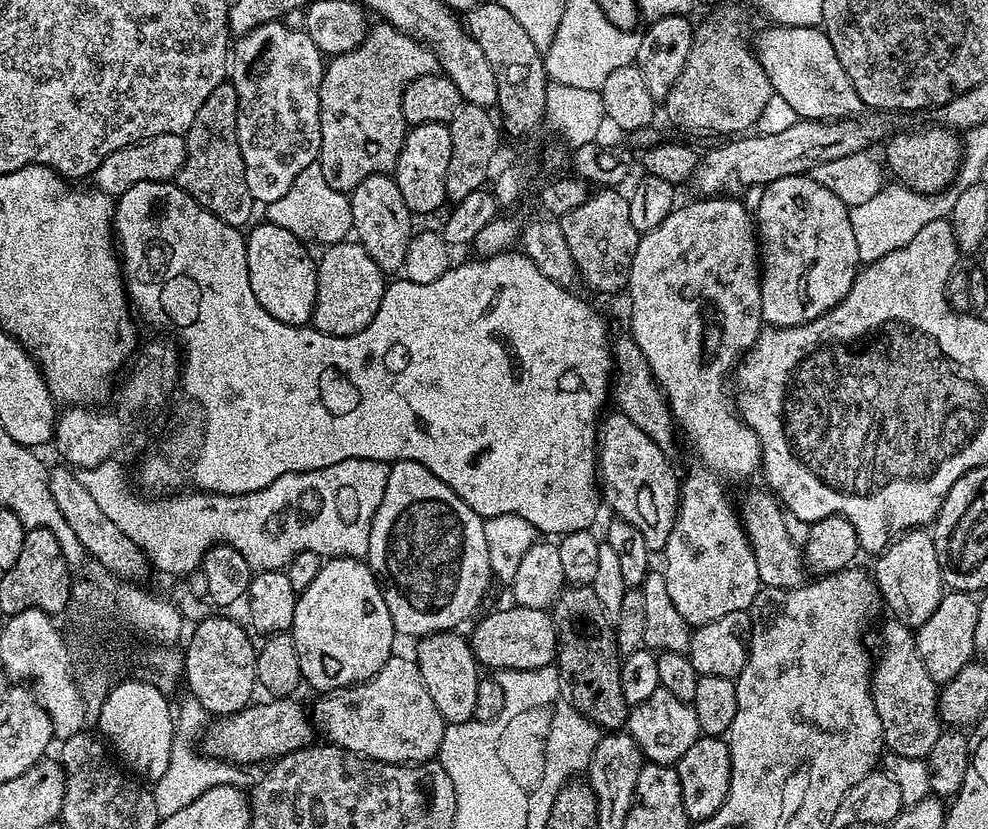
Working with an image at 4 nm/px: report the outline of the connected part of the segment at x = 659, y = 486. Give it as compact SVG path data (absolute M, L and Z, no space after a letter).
M618 410L610 412L599 421L596 433L598 487L603 503L607 507L609 504L619 519L630 522L630 526L638 526L642 538L646 538L649 553L663 553L680 510L681 477L676 477L668 461L669 453L663 452L650 438L646 438L646 434L642 434L642 430L626 418L626 414Z

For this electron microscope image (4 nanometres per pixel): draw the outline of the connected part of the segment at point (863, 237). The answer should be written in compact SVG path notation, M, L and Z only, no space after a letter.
M903 186L896 188L881 187L880 191L870 198L870 202L862 202L862 206L851 209L850 215L854 226L854 242L858 242L858 258L861 262L871 262L890 254L890 250L898 250L926 226L926 222L943 220L951 213L956 192L945 190L935 196L923 196Z

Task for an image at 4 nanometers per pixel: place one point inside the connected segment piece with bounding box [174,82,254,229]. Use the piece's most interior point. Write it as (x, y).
(214, 174)

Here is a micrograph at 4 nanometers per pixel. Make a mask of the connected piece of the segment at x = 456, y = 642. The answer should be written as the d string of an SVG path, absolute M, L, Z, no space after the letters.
M456 630L435 632L415 641L414 659L418 670L422 670L422 682L426 682L426 690L430 690L434 706L438 706L438 714L442 714L448 724L467 724L473 719L478 682L482 679L482 668L472 653L471 643L460 634Z

